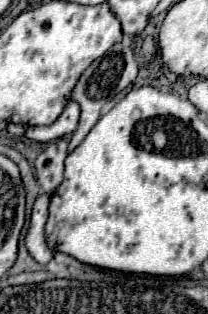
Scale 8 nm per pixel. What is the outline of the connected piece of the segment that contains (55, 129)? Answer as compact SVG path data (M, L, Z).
M68 101L68 105L64 107L62 115L52 123L52 125L44 125L44 127L28 127L26 129L26 137L38 143L48 143L54 139L60 139L68 133L72 133L78 125L78 117L80 117L80 107L76 101Z

